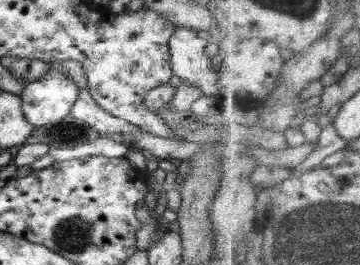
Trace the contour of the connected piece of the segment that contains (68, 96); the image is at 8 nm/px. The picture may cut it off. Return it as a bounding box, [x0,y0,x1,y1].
[19,64,79,127]

